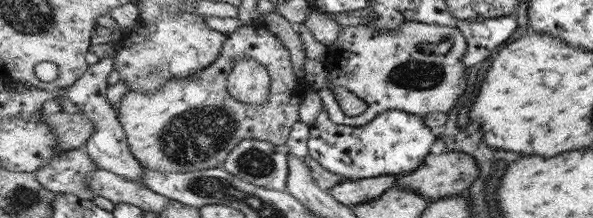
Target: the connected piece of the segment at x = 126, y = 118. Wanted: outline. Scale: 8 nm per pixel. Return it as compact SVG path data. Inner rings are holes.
M255 21L245 24L233 33L227 34L217 59L202 71L187 77L174 77L155 93L128 91L119 101L118 120L125 132L128 148L135 160L142 167L163 173L187 173L201 169L222 168L229 152L247 139L272 142L273 145L284 145L289 132L299 120L299 105L303 102L308 86L297 81L289 50L283 42L270 31ZM238 57L250 57L264 64L270 75L270 95L266 103L251 105L233 99L228 92L228 75Z

